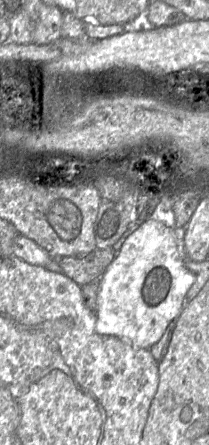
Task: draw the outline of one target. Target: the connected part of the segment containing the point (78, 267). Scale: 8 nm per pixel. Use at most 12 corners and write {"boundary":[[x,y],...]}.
{"boundary":[[112,248],[57,260],[79,286],[99,281],[116,257]]}

